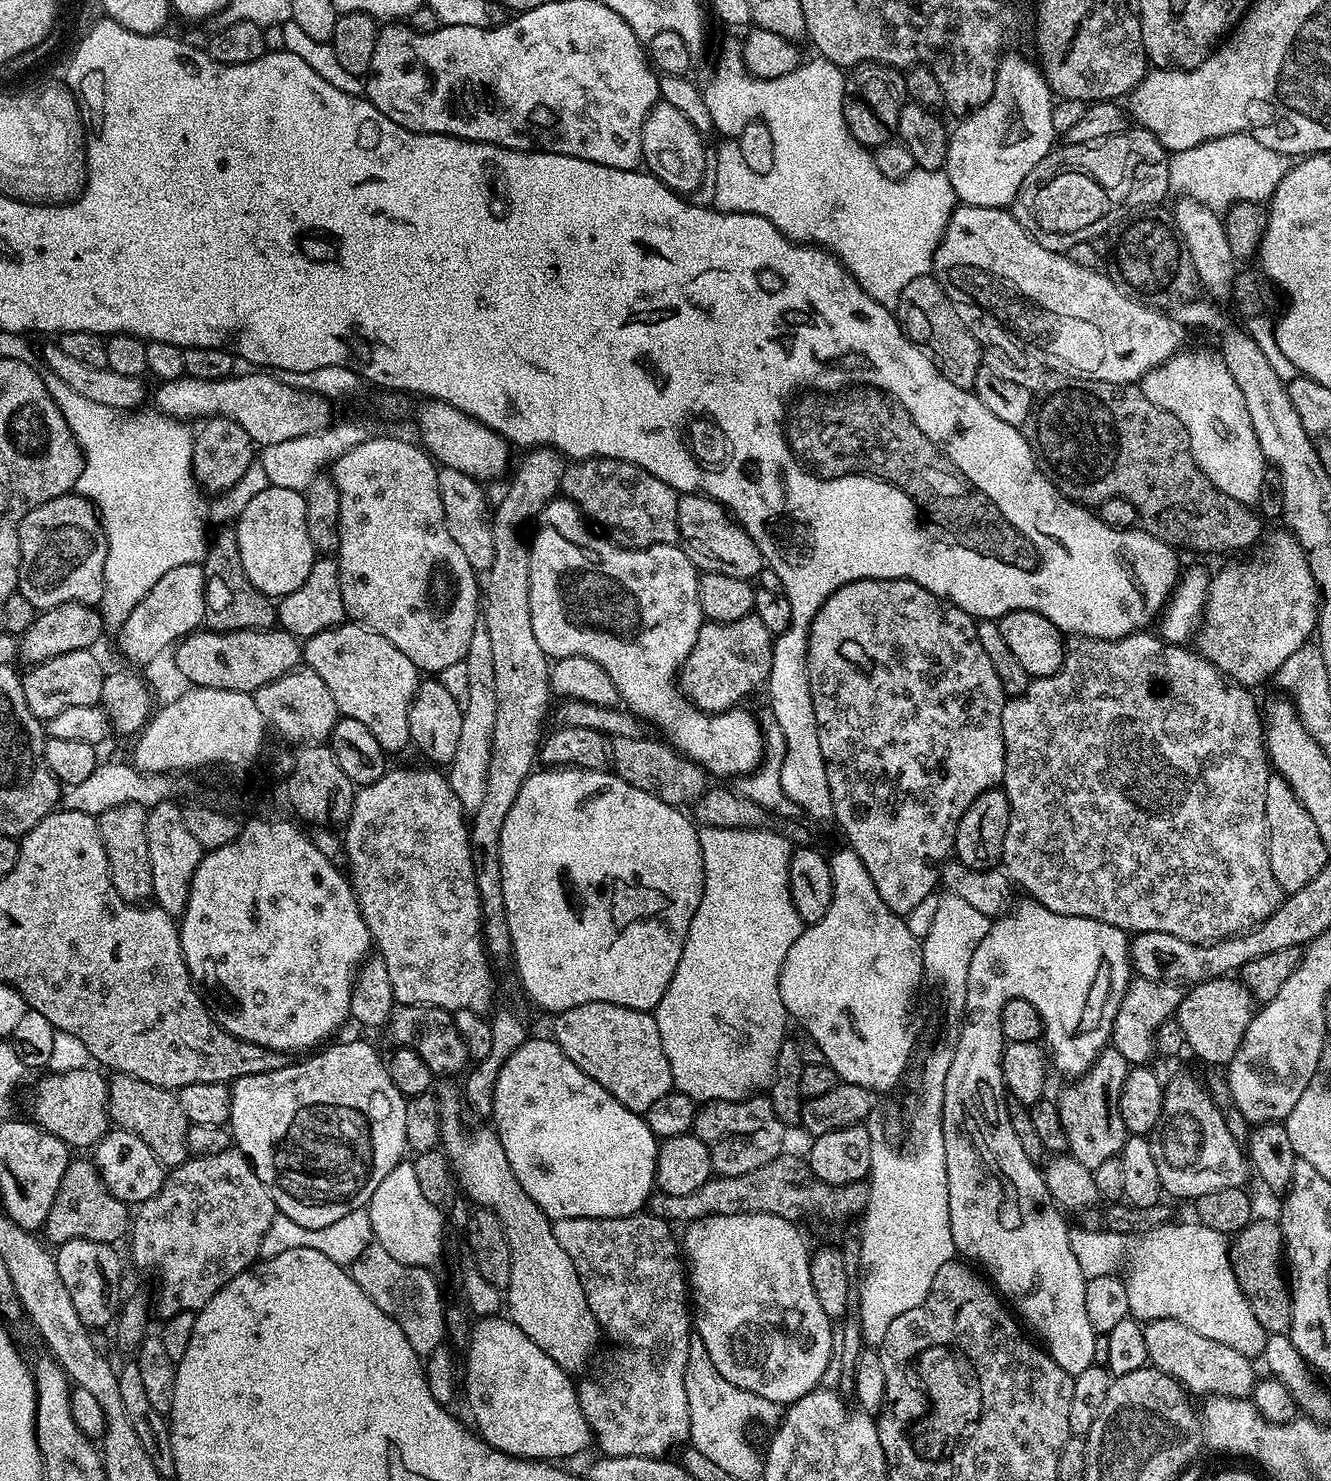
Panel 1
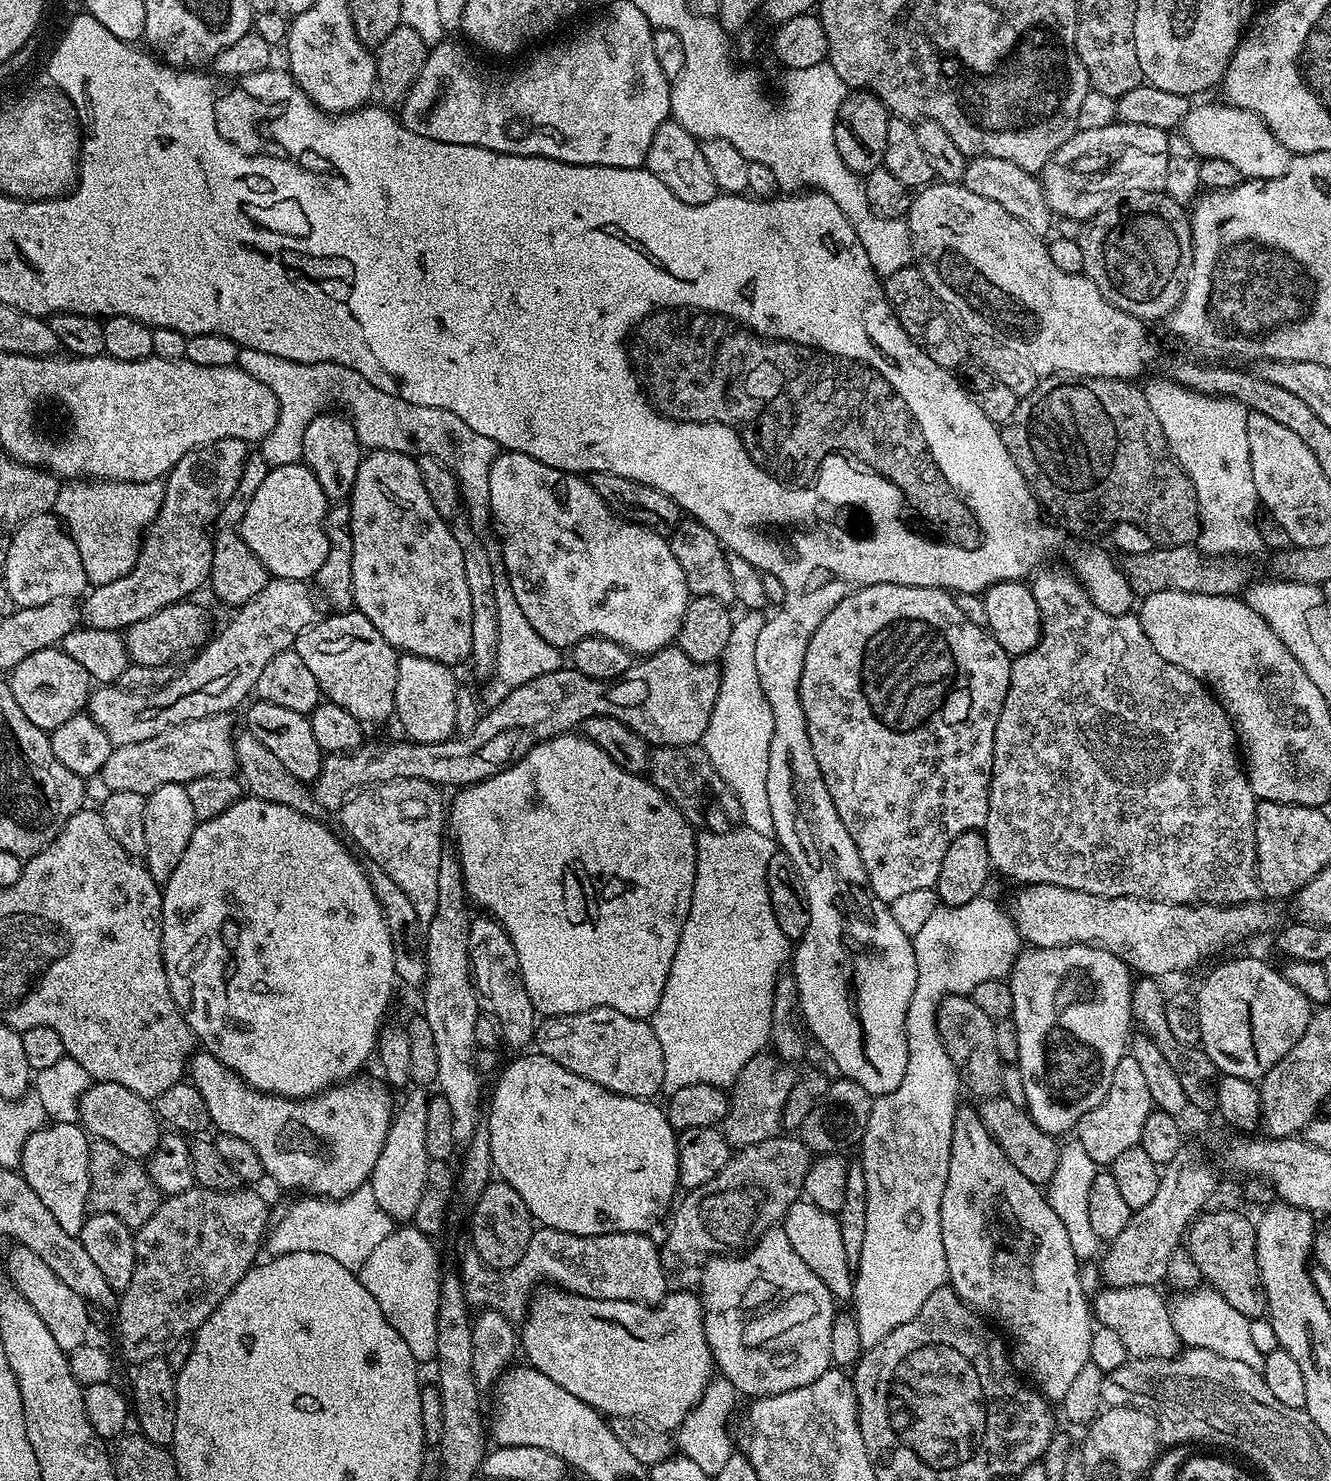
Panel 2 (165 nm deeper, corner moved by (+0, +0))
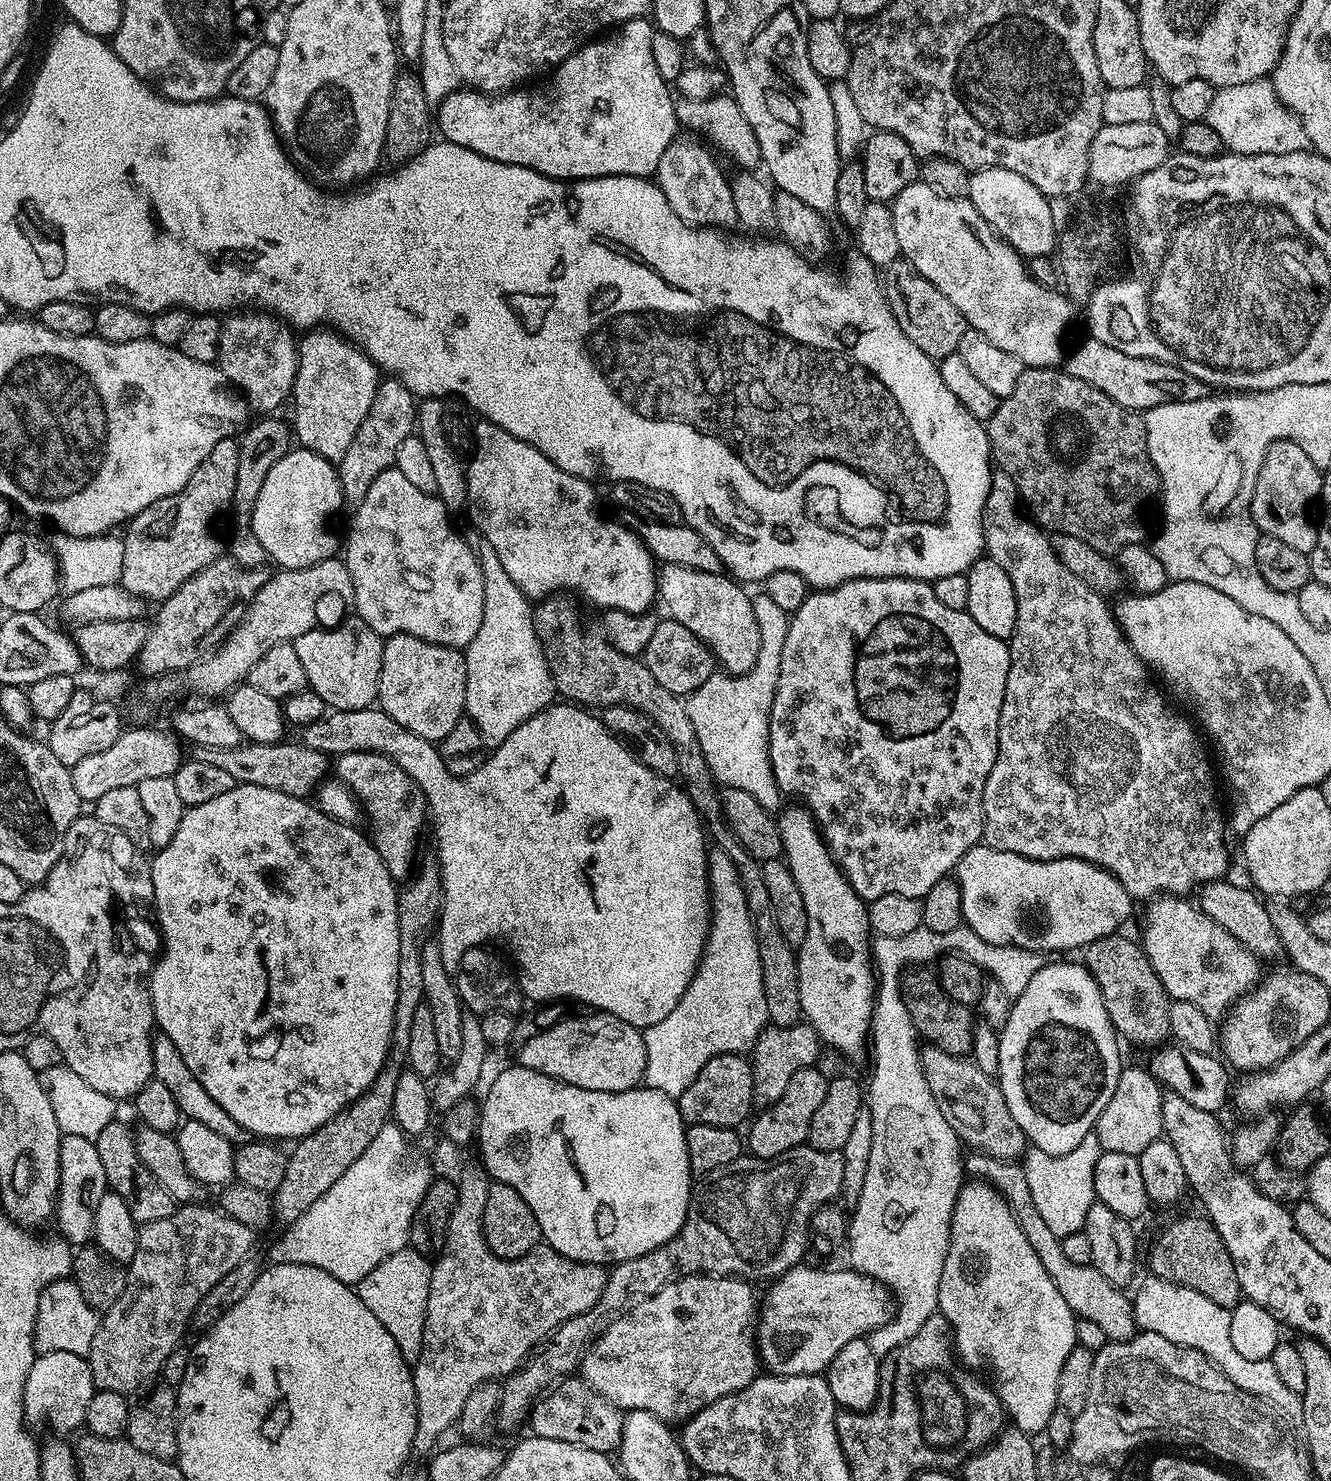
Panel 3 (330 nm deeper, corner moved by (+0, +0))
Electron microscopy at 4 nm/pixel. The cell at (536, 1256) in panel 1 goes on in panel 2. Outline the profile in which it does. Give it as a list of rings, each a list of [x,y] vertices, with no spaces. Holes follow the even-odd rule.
[[[540,1286],[531,1293],[526,1315],[518,1332],[518,1340],[522,1345],[522,1352],[528,1355],[526,1360],[531,1367],[537,1368],[542,1374],[546,1374],[546,1378],[558,1382],[558,1386],[562,1386],[562,1390],[570,1390],[570,1394],[574,1394],[574,1398],[582,1398],[582,1402],[586,1402],[589,1406],[595,1408],[597,1412],[608,1418],[637,1416],[656,1424],[659,1428],[679,1429],[681,1422],[686,1418],[686,1414],[690,1414],[690,1410],[694,1410],[694,1406],[702,1398],[706,1386],[714,1379],[712,1351],[706,1342],[706,1330],[704,1329],[704,1307],[695,1291],[669,1291],[662,1301],[662,1306],[653,1306],[630,1302],[629,1300],[595,1300],[594,1298],[579,1296],[567,1290],[561,1290],[555,1286]]]

